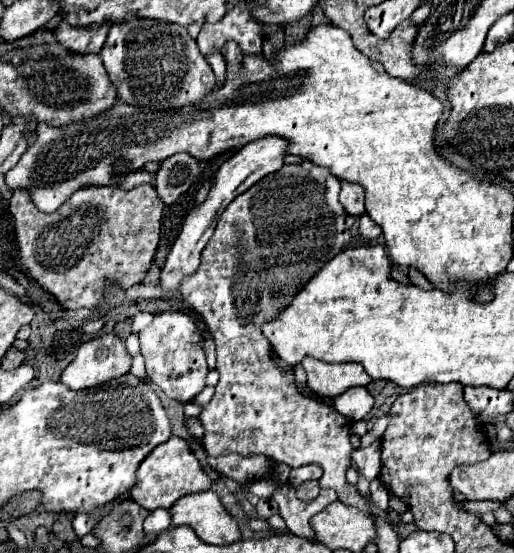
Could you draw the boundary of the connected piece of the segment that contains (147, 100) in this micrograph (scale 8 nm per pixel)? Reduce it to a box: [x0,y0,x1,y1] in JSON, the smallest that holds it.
[100,20,216,108]

